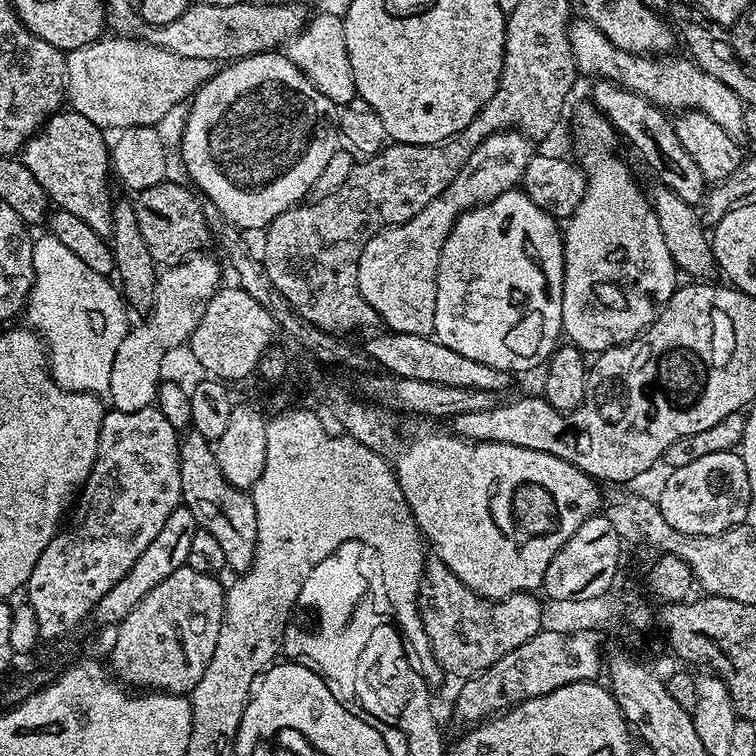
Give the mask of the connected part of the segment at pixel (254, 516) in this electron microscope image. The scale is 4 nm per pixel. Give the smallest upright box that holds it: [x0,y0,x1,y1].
[180,430,258,574]

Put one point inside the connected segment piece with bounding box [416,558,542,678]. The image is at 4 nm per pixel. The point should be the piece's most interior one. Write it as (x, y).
(467, 633)

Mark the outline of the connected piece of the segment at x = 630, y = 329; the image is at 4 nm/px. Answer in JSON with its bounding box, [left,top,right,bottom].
[562,102,678,354]

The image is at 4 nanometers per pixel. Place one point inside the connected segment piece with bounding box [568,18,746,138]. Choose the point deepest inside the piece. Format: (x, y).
(676, 85)

